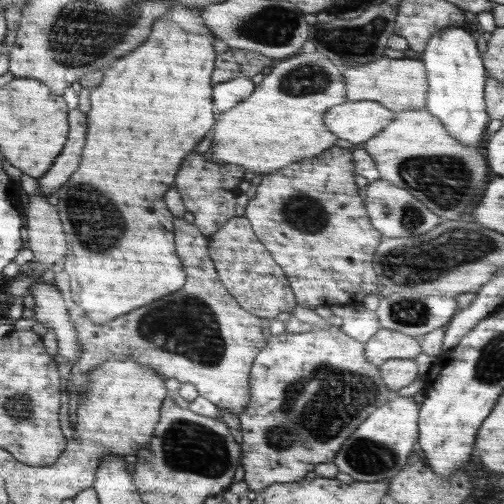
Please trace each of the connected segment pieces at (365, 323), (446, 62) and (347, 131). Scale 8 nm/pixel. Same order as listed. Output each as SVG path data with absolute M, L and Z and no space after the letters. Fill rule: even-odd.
M332 305L330 307L333 316L339 316L342 319L340 329L353 340L367 344L368 340L380 330L380 320L372 310L365 309L358 312L348 305Z
M444 28L431 36L419 57L427 69L428 96L426 110L443 122L444 128L460 144L478 148L490 116L484 106L484 64L474 38L462 28Z
M346 100L326 112L324 124L339 138L352 144L362 144L380 134L394 118L396 112L380 102Z

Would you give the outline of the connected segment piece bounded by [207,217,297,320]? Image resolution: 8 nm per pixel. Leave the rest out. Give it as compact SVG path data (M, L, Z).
M245 217L224 224L220 231L208 238L207 247L220 282L244 310L273 320L280 312L291 313L296 308L297 302L284 271L256 238Z

